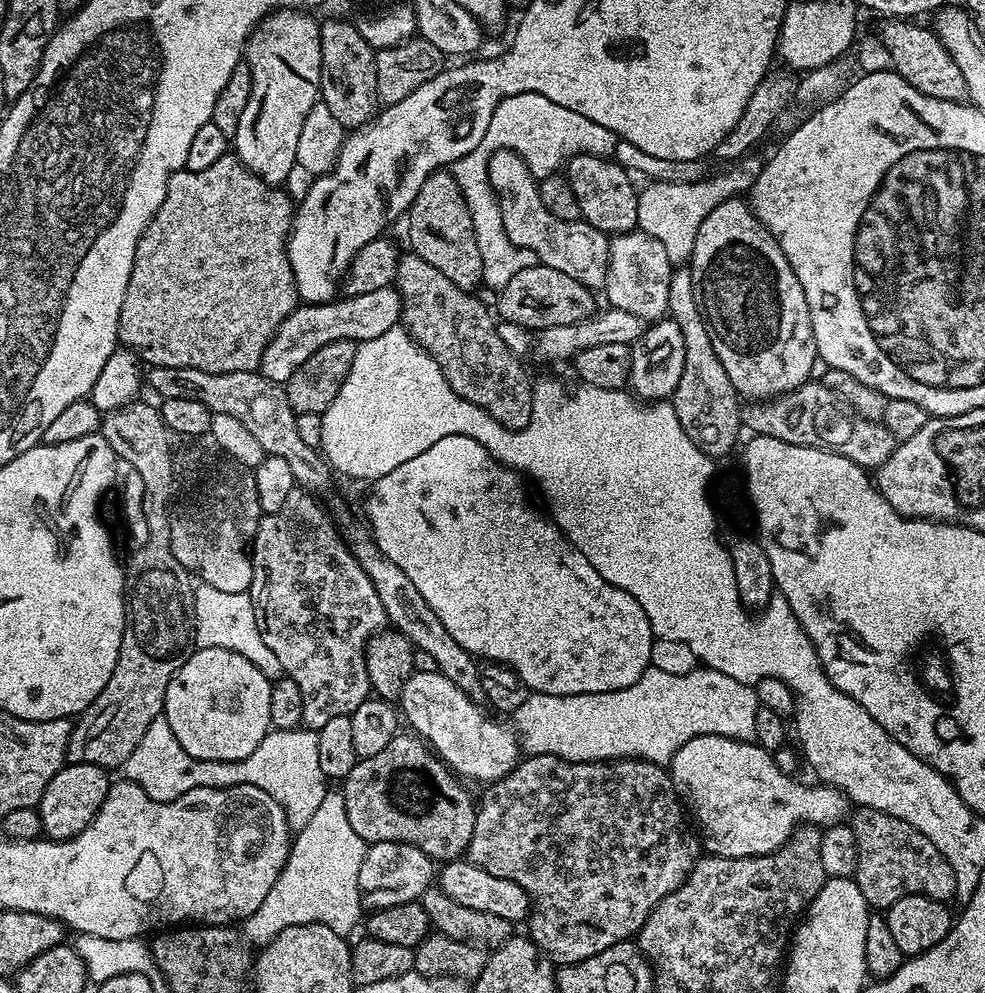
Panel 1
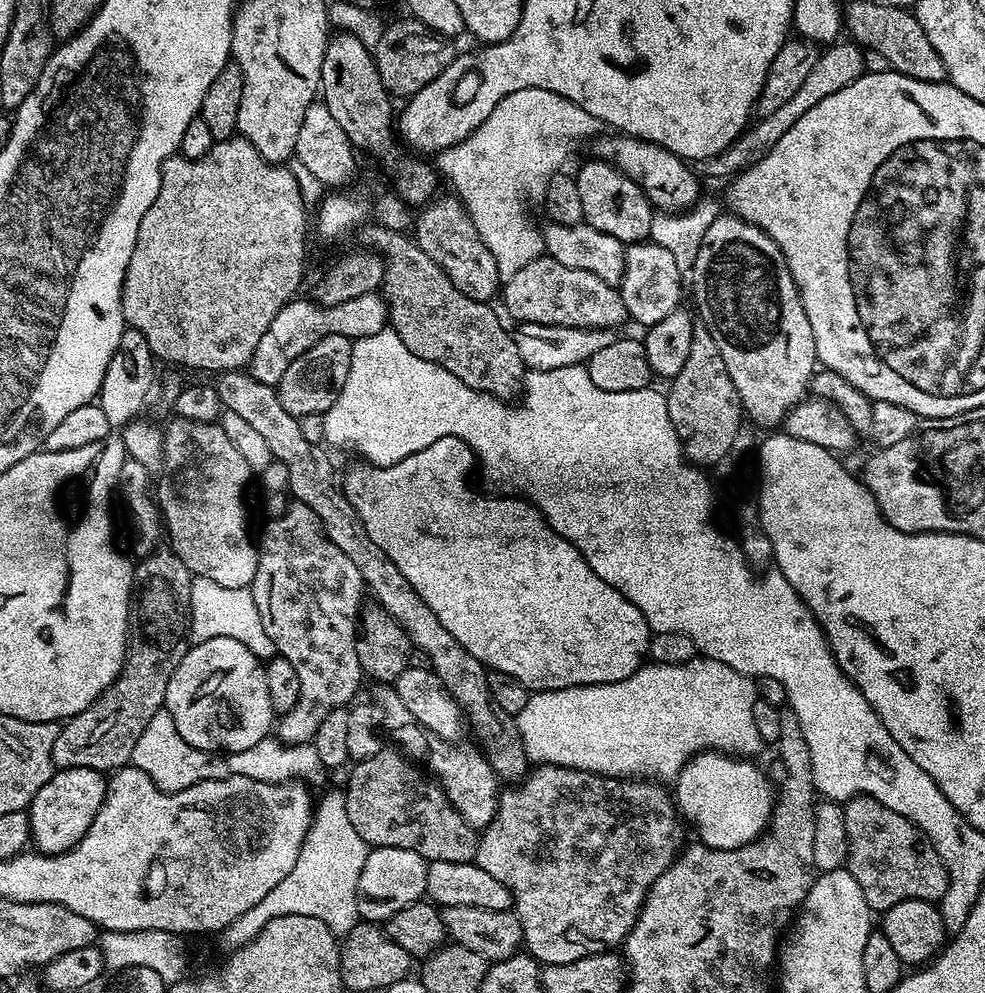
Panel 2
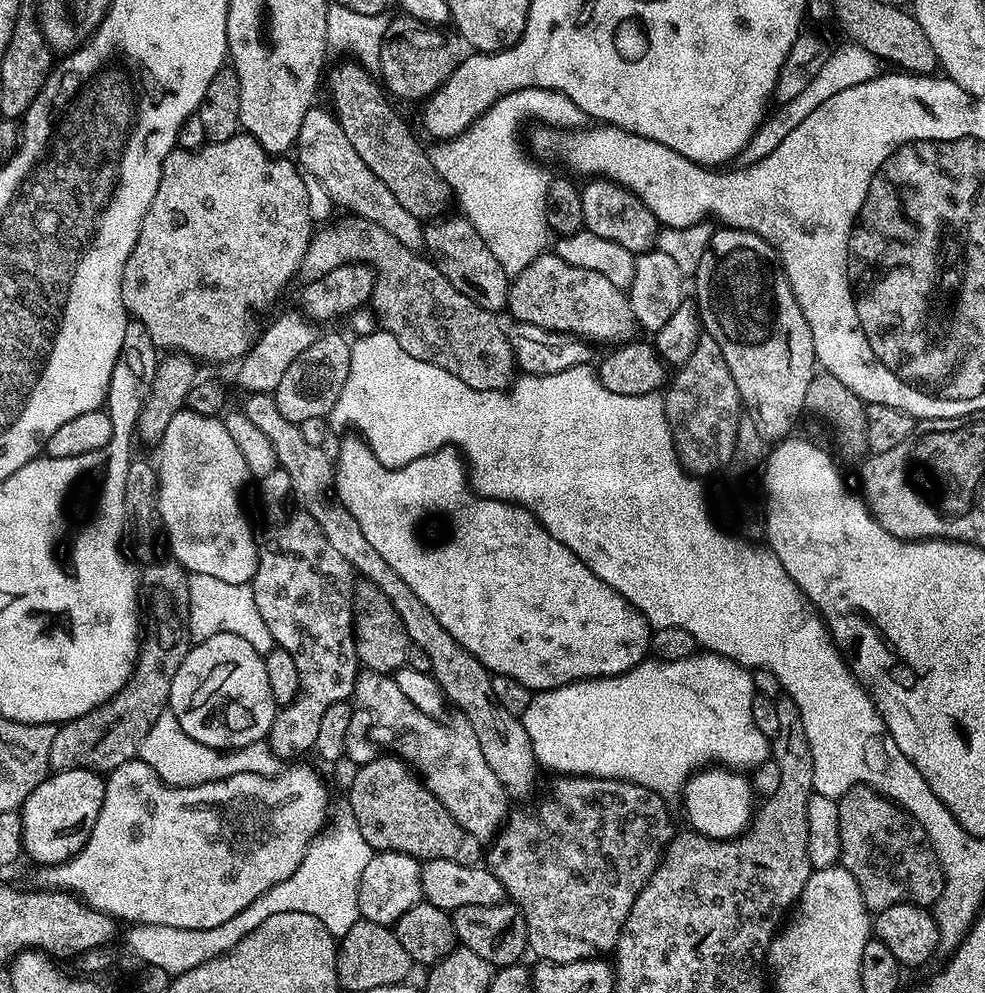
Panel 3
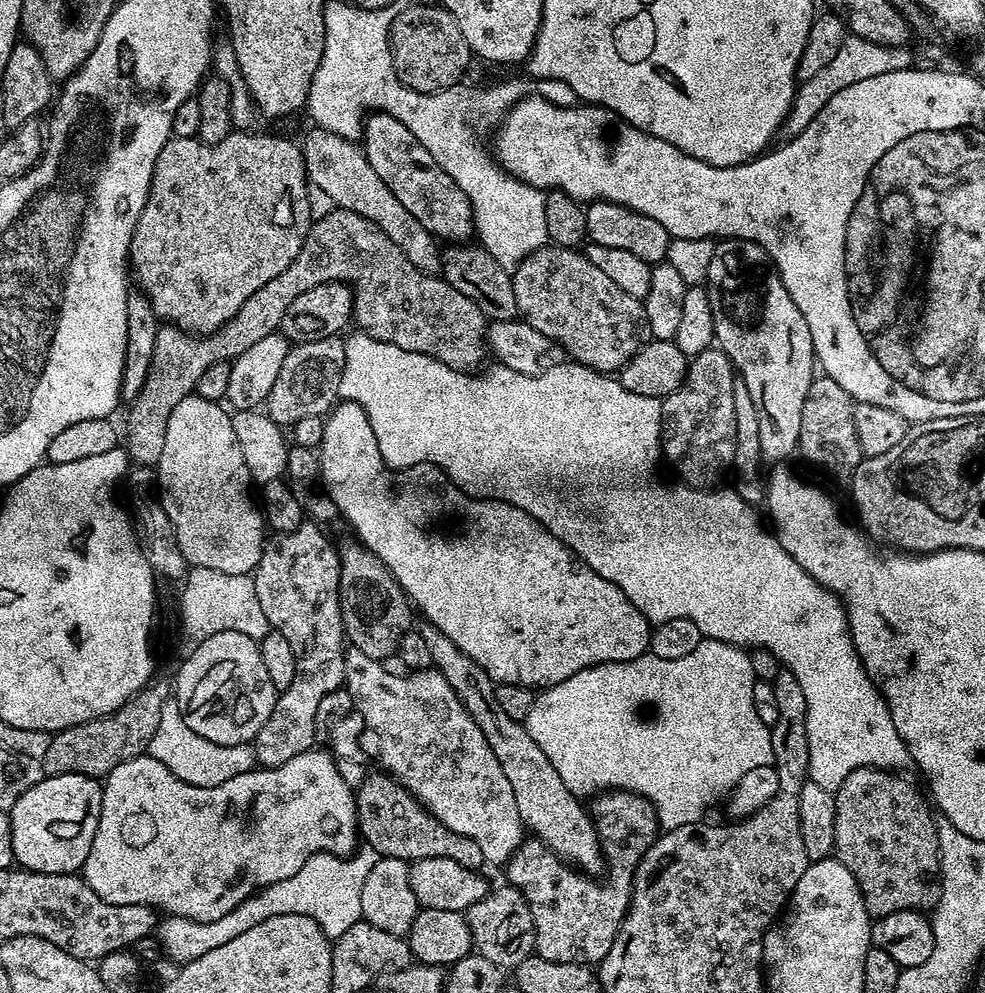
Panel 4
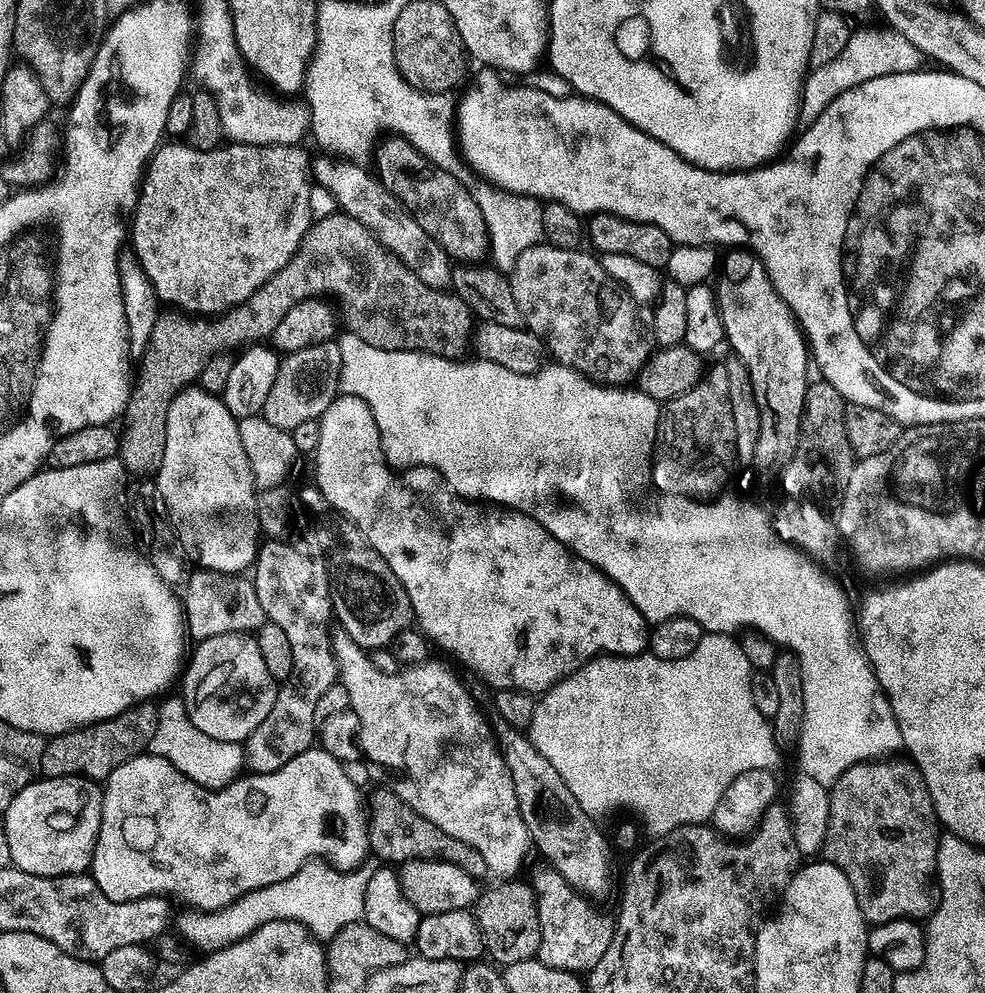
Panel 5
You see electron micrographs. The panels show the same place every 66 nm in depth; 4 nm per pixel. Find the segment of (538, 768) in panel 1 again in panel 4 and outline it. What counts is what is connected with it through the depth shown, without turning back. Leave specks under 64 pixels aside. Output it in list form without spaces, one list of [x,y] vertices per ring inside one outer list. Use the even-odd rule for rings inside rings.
[[[612,790],[607,794],[597,795],[592,802],[592,808],[590,804],[592,823],[595,825],[596,835],[602,841],[602,852],[606,857],[606,871],[603,873],[605,876],[601,884],[596,878],[589,878],[565,864],[545,848],[542,841],[535,838],[525,839],[506,865],[507,883],[524,895],[530,906],[530,914],[534,918],[535,955],[550,962],[596,966],[606,958],[610,946],[614,946],[614,938],[618,934],[620,924],[624,921],[629,898],[632,896],[632,876],[636,872],[640,857],[646,854],[646,850],[656,841],[658,835],[656,810],[641,796],[635,796],[633,792]]]

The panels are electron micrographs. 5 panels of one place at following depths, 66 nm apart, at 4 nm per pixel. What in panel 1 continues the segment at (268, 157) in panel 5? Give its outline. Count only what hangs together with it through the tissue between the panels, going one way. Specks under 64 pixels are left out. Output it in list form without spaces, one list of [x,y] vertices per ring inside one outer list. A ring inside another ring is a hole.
[[[235,154],[224,155],[206,170],[173,172],[168,179],[166,198],[146,226],[146,230],[136,243],[134,266],[130,270],[130,282],[126,286],[126,298],[122,298],[120,311],[121,345],[134,348],[140,353],[140,359],[148,366],[186,366],[210,374],[230,374],[231,372],[254,372],[262,362],[263,351],[279,330],[281,322],[297,308],[296,279],[288,257],[288,235],[292,232],[294,200],[283,187],[273,186],[255,176]]]

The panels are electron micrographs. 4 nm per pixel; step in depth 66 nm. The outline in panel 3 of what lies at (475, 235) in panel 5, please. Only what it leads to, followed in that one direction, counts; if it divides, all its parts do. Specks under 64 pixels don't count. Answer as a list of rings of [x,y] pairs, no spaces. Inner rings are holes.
[[[349,64],[340,68],[332,76],[332,98],[336,102],[334,114],[340,121],[350,146],[358,150],[358,158],[370,166],[379,180],[386,182],[390,194],[402,202],[405,210],[410,210],[414,218],[422,222],[432,222],[443,217],[454,200],[450,186],[434,170],[434,162],[427,147],[420,145],[412,128],[388,105],[389,97],[385,89],[370,78],[367,69]],[[356,67],[356,68],[354,68]],[[380,88],[381,89],[380,89]],[[385,96],[385,97],[384,97]],[[388,99],[388,100],[387,100]]]

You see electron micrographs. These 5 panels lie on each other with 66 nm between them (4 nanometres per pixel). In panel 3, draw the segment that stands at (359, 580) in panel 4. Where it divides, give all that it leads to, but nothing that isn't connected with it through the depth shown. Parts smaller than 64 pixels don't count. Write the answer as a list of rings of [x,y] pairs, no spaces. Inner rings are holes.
[[[361,579],[352,590],[352,636],[356,639],[357,661],[369,672],[393,674],[408,663],[410,641],[394,602],[368,579]]]

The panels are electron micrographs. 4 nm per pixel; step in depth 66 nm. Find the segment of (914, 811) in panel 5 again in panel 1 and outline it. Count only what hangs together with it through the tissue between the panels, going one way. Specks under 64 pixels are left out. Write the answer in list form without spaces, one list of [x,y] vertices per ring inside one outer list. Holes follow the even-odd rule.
[[[857,807],[855,811],[850,816],[854,842],[858,842],[858,866],[854,879],[858,890],[862,890],[862,898],[866,898],[869,909],[886,910],[894,902],[898,902],[898,898],[907,896],[925,896],[945,902],[956,896],[954,870],[950,862],[946,862],[946,858],[938,854],[938,846],[934,846],[934,842],[930,842],[926,834],[918,834],[918,830],[910,826],[910,822],[902,822],[902,818],[894,818],[894,814],[886,814],[882,810]]]

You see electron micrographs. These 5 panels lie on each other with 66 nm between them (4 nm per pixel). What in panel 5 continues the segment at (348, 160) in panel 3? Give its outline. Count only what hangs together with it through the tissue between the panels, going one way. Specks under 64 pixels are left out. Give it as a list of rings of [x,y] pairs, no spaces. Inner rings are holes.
[[[320,154],[320,157],[311,161],[312,179],[317,185],[325,187],[336,199],[336,207],[339,211],[346,213],[350,218],[362,222],[386,250],[393,252],[426,286],[431,288],[447,289],[452,282],[453,261],[448,259],[442,246],[414,222],[412,215],[404,209],[394,198],[390,190],[371,171],[367,172],[360,162],[346,161],[342,158],[333,158],[328,154]]]

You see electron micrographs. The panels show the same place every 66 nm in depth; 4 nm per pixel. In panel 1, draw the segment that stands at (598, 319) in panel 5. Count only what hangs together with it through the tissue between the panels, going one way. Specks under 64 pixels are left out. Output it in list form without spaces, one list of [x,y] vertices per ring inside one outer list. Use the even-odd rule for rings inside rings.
[[[537,262],[526,270],[514,274],[504,288],[499,289],[500,316],[504,322],[520,325],[525,330],[539,330],[550,326],[566,326],[570,322],[585,320],[597,311],[598,303],[593,289],[578,282],[578,278],[570,278],[570,274],[562,274],[562,270],[554,270],[550,266]]]

